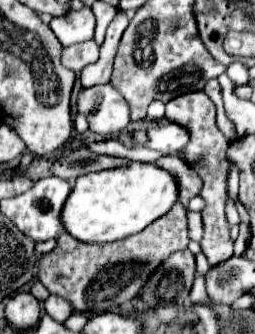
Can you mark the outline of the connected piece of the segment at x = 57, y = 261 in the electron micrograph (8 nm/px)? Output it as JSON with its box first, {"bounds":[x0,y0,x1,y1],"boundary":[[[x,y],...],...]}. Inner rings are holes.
{"bounds":[38,201,188,311],"boundary":[[[176,201],[170,213],[154,221],[150,229],[116,243],[80,243],[64,231],[58,239],[58,247],[48,255],[42,255],[38,279],[50,293],[68,299],[78,311],[110,311],[120,303],[134,299],[148,281],[150,273],[170,253],[186,249],[188,241],[186,209],[180,201]]]}

